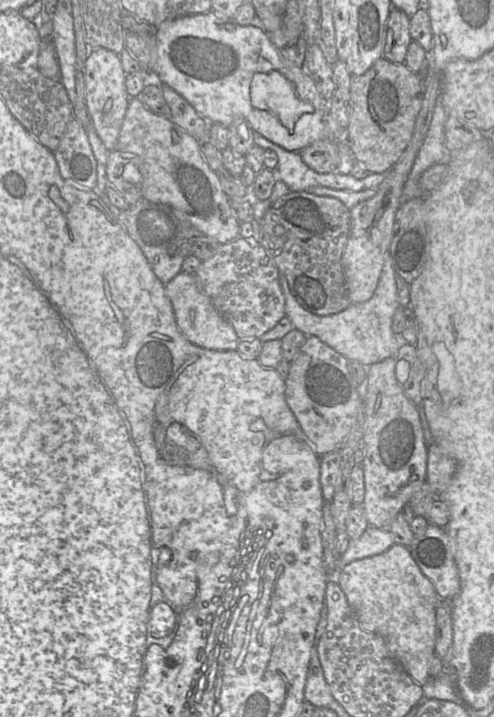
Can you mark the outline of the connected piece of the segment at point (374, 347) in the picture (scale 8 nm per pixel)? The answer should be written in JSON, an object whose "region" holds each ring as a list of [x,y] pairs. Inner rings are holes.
{"region":[[[387,251],[378,285],[369,300],[352,303],[345,310],[335,314],[319,316],[304,309],[297,302],[290,291],[286,278],[280,274],[279,282],[285,298],[286,317],[293,323],[295,329],[306,336],[315,336],[349,361],[355,360],[365,367],[370,367],[387,358],[395,357],[401,345],[406,343],[401,334],[396,334],[392,330],[393,316],[400,306],[395,275],[392,257]]]}

